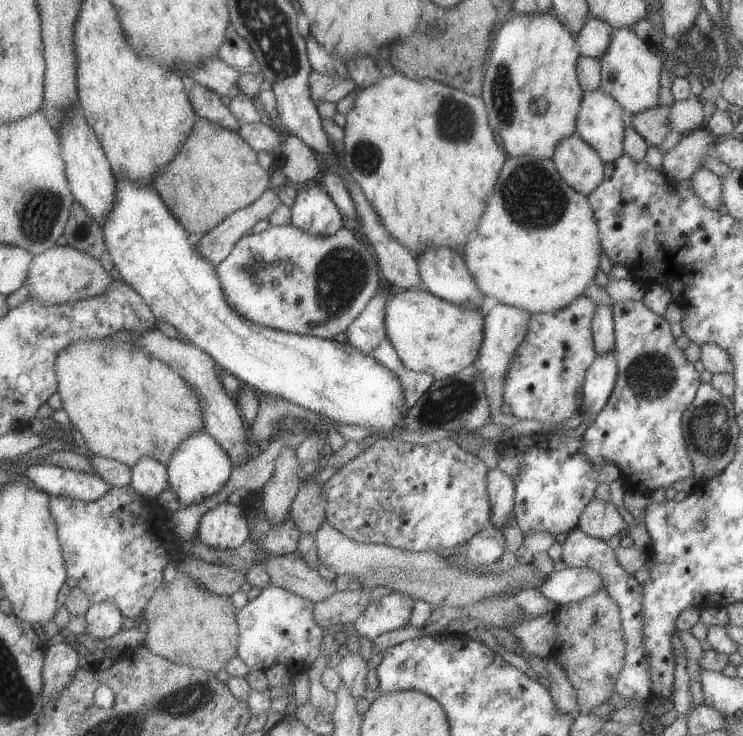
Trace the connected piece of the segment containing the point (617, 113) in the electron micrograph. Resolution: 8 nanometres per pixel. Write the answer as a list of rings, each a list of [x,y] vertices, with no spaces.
[[[600,89],[583,92],[576,131],[605,163],[620,158],[624,153],[627,121],[623,118],[623,112],[620,104],[616,104],[612,96],[604,94]]]

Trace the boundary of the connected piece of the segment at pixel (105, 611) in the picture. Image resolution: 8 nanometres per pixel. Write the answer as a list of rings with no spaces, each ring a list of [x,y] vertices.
[[[108,602],[91,604],[84,615],[86,634],[98,640],[114,636],[122,628],[122,622],[124,622],[120,609]]]

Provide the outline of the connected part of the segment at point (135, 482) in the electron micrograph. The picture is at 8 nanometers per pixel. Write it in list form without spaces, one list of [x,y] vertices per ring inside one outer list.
[[[144,456],[131,468],[131,485],[144,498],[153,499],[169,488],[167,468],[159,460]]]

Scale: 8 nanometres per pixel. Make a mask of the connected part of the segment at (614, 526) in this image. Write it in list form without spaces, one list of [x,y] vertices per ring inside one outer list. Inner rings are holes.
[[[593,498],[592,502],[584,508],[578,528],[596,540],[610,540],[614,534],[624,530],[628,524],[620,515],[618,507],[610,502],[604,502],[600,498]]]

